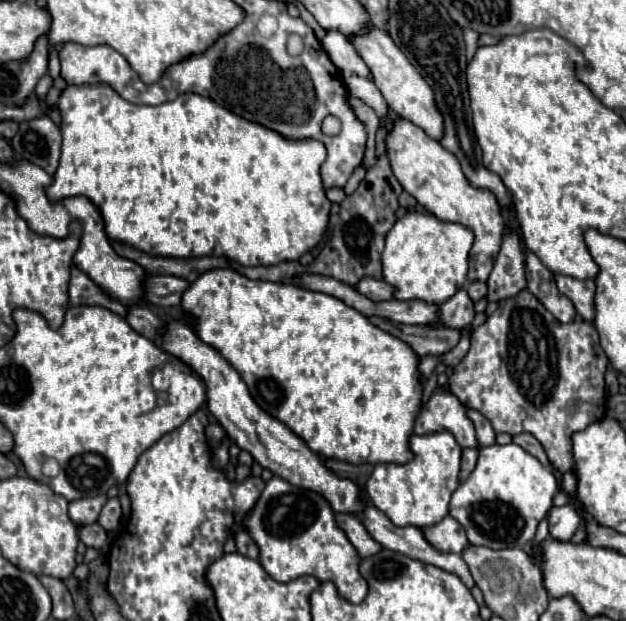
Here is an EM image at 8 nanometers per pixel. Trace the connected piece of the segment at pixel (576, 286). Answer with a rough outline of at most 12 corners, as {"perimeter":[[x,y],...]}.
{"perimeter":[[555,275],[557,289],[585,321],[593,321],[595,283]]}

